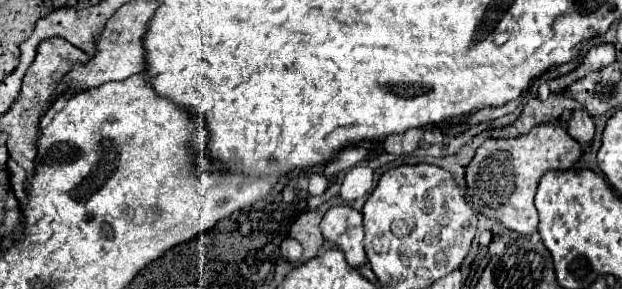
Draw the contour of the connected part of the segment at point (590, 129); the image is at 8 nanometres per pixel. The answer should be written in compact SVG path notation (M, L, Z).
M576 110L572 112L570 120L568 120L568 134L580 142L582 146L590 144L594 138L594 122L592 118L586 114L586 110Z

